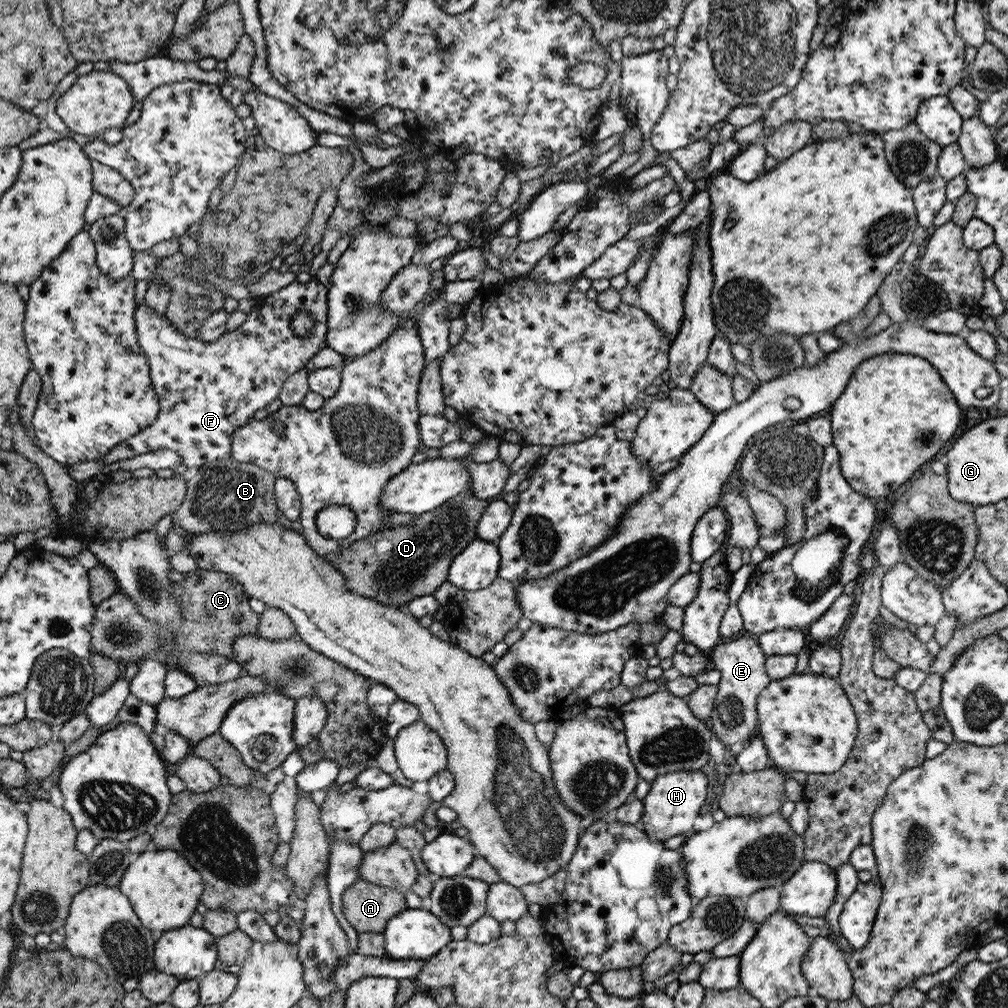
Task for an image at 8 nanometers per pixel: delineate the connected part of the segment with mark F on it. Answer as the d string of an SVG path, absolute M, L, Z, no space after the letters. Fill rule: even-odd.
M295 280L267 297L256 299L252 312L242 326L234 332L227 331L218 341L210 344L182 335L170 320L150 310L145 300L142 300L136 313L137 338L141 342L142 350L149 355L149 364L153 368L153 385L160 398L160 416L153 425L122 442L112 452L102 456L98 462L102 466L108 466L117 460L129 459L154 450L166 450L166 448L176 451L183 458L182 464L188 467L189 473L210 462L228 460L232 457L233 436L237 430L240 430L239 426L254 420L256 410L265 409L270 402L278 399L284 380L305 369L316 354L328 347L326 320L328 320L327 287L318 280L306 283ZM274 308L276 308L276 346L274 346L274 324L272 324ZM298 312L308 312L312 318L312 331L306 337L294 335L294 314Z

